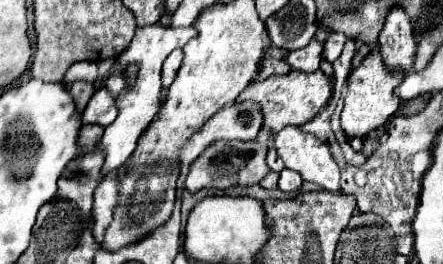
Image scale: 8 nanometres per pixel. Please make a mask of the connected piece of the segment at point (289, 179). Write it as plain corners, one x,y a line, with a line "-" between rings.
284,168
284,170
280,172
280,180
278,180
278,188
280,188
280,190
292,192
292,190
298,190
300,186
302,186
302,178
300,178
296,172
292,172
292,170
288,170
288,168

